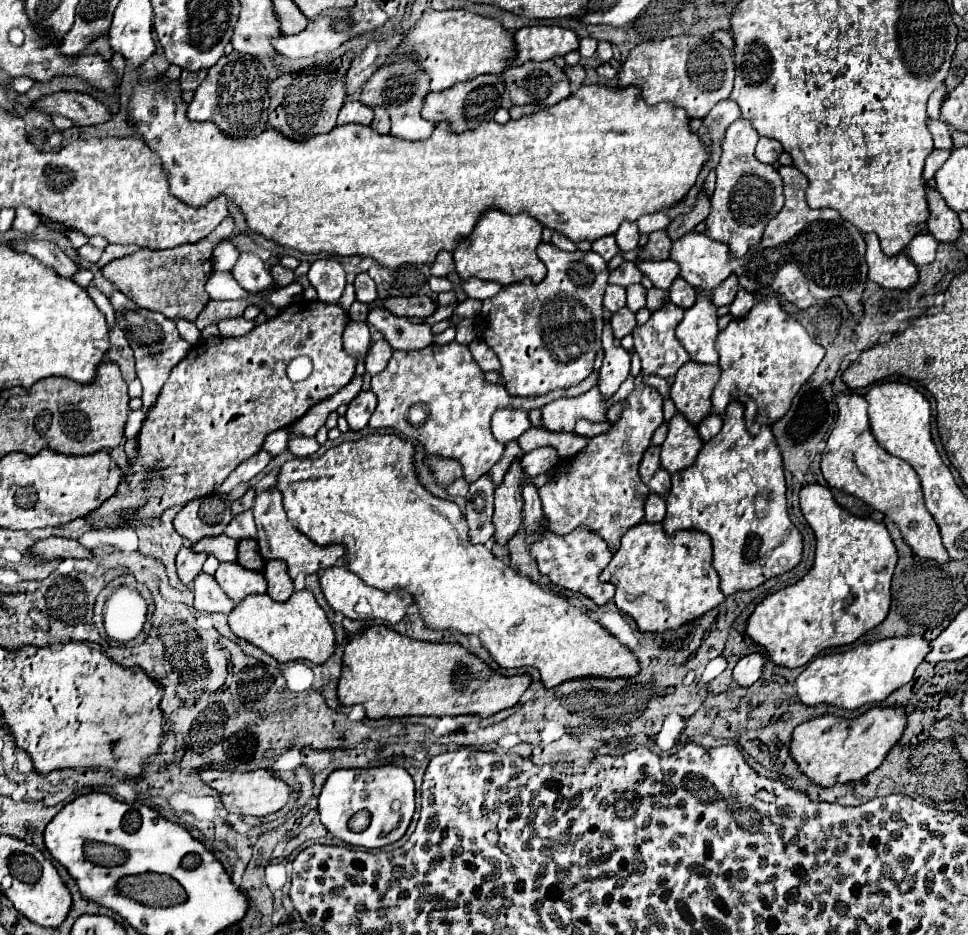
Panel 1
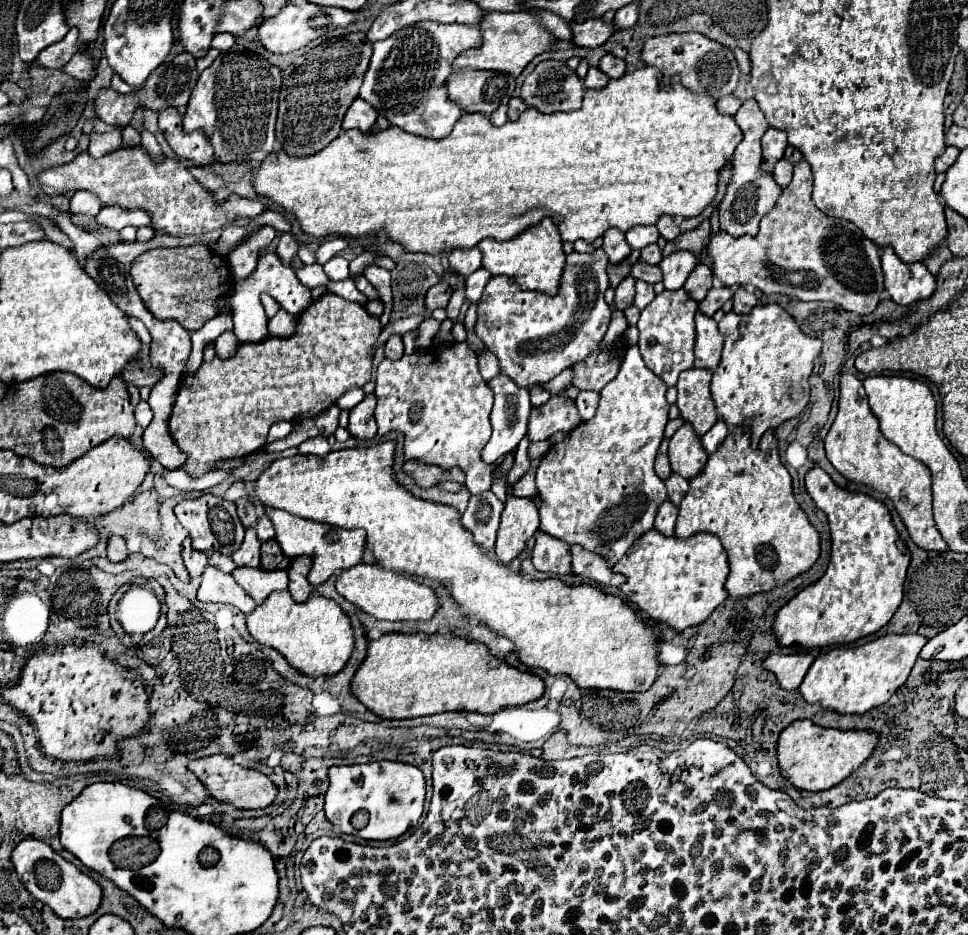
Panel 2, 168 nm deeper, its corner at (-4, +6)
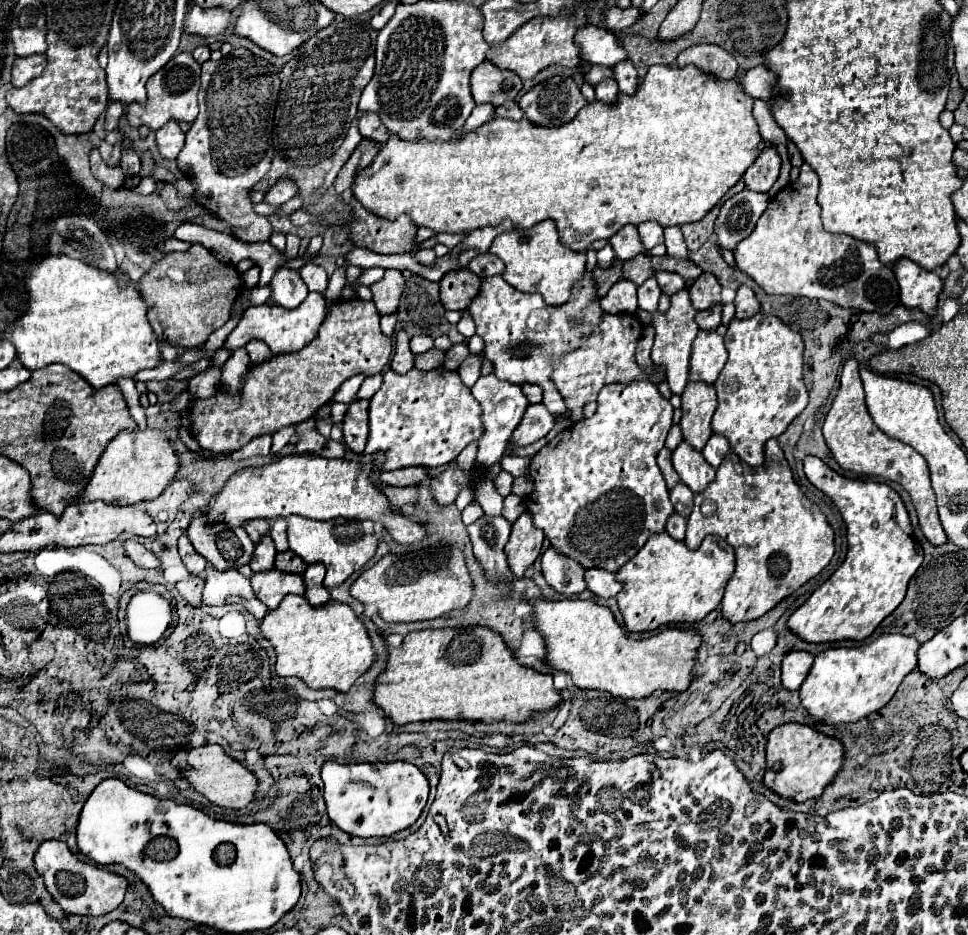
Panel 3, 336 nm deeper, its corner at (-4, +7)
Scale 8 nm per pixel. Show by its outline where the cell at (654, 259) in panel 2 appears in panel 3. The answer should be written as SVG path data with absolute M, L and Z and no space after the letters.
M638 254L636 258L624 262L624 278L632 280L634 284L642 284L644 280L648 280L652 276L652 266L650 266L650 254Z

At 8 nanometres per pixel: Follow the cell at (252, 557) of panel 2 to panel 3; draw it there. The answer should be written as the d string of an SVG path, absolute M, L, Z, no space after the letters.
M266 534L266 536L260 538L260 542L256 542L254 552L250 556L250 568L252 568L252 572L272 570L274 568L274 556L276 556L276 548L272 544L272 538Z

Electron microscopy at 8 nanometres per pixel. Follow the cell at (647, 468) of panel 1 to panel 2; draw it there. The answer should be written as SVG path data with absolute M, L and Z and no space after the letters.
M668 439L662 441L660 445L660 451L658 451L658 457L656 457L656 475L666 479L670 477L672 469L670 469L670 461L668 461Z

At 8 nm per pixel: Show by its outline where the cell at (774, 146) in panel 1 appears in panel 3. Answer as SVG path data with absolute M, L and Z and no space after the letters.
M768 144L762 150L762 154L756 158L756 162L746 170L744 174L746 188L756 192L768 192L780 174L780 166L782 166L782 158L776 146Z

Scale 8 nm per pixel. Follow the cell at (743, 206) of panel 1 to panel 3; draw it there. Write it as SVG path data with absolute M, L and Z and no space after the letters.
M742 190L728 198L714 224L718 244L732 250L740 240L744 240L756 226L758 218L768 206L768 194Z

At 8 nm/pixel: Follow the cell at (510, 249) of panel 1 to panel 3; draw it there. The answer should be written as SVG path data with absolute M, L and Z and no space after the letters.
M544 220L528 232L502 232L496 236L488 252L504 262L502 278L510 286L522 292L538 292L550 306L560 306L570 298L574 280L578 280L586 268L586 256L582 252L572 252L560 244L554 220Z

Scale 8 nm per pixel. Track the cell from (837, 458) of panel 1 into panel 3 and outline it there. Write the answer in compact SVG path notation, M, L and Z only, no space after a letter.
M848 358L844 368L842 368L840 390L838 390L838 394L832 402L832 408L824 420L824 438L826 438L826 444L832 452L832 456L836 458L836 462L844 470L856 472L862 476L880 476L884 480L900 484L912 498L912 504L914 504L916 514L918 514L920 530L926 536L926 540L932 546L942 546L948 542L946 532L942 530L942 524L938 520L936 496L934 496L934 490L930 486L930 470L928 470L926 460L908 444L886 436L870 420L870 414L868 414L866 402L864 402L862 380L858 376L858 362L854 358Z

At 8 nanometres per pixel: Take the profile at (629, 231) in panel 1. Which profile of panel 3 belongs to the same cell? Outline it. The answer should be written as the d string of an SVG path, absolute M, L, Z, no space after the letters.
M644 222L638 226L638 234L640 234L640 240L646 250L652 250L656 244L664 242L662 232L664 232L664 228L660 228L660 224L656 224L656 222Z

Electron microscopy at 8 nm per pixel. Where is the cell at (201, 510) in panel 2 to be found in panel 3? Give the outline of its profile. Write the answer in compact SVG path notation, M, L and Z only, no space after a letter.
M206 512L192 518L188 526L188 538L194 550L204 556L216 570L248 564L248 556L254 548L254 542L248 538L242 526L210 522Z

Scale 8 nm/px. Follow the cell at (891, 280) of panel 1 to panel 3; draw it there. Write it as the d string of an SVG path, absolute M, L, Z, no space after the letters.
M908 258L896 260L892 268L900 286L900 302L906 308L920 308L932 314L938 304L942 280L934 272L920 268Z

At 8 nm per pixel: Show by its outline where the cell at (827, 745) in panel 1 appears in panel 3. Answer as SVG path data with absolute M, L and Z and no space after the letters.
M796 722L782 724L774 728L768 736L768 746L766 746L768 766L764 774L764 784L790 800L806 802L810 798L818 798L842 770L844 756L846 752L838 738L830 738L806 724L796 724Z

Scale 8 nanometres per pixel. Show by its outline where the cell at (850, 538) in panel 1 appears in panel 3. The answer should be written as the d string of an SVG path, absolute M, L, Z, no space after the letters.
M806 456L804 458L804 472L806 478L824 492L838 508L840 516L846 524L846 538L848 538L848 554L842 566L818 588L812 592L812 596L790 614L788 628L806 642L838 642L838 640L866 640L878 624L892 614L898 604L904 600L906 586L916 574L918 566L922 564L922 550L916 550L912 540L912 526L908 512L900 500L900 496L888 486L878 482L862 482L862 480L850 480L840 474L836 474L832 468L828 468L820 458Z

